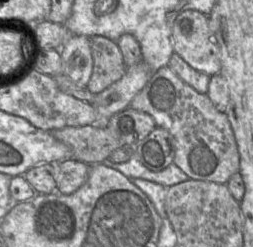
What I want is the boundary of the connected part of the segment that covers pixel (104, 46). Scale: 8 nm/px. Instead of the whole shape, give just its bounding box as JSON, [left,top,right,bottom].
[87,36,126,94]

